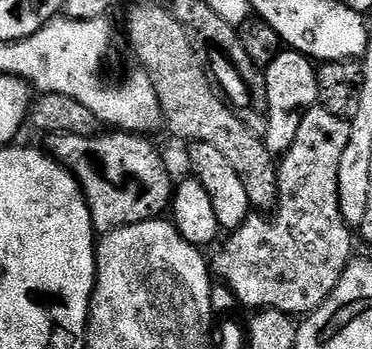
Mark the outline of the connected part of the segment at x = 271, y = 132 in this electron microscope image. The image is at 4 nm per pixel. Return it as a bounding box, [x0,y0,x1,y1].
[264,48,319,155]

